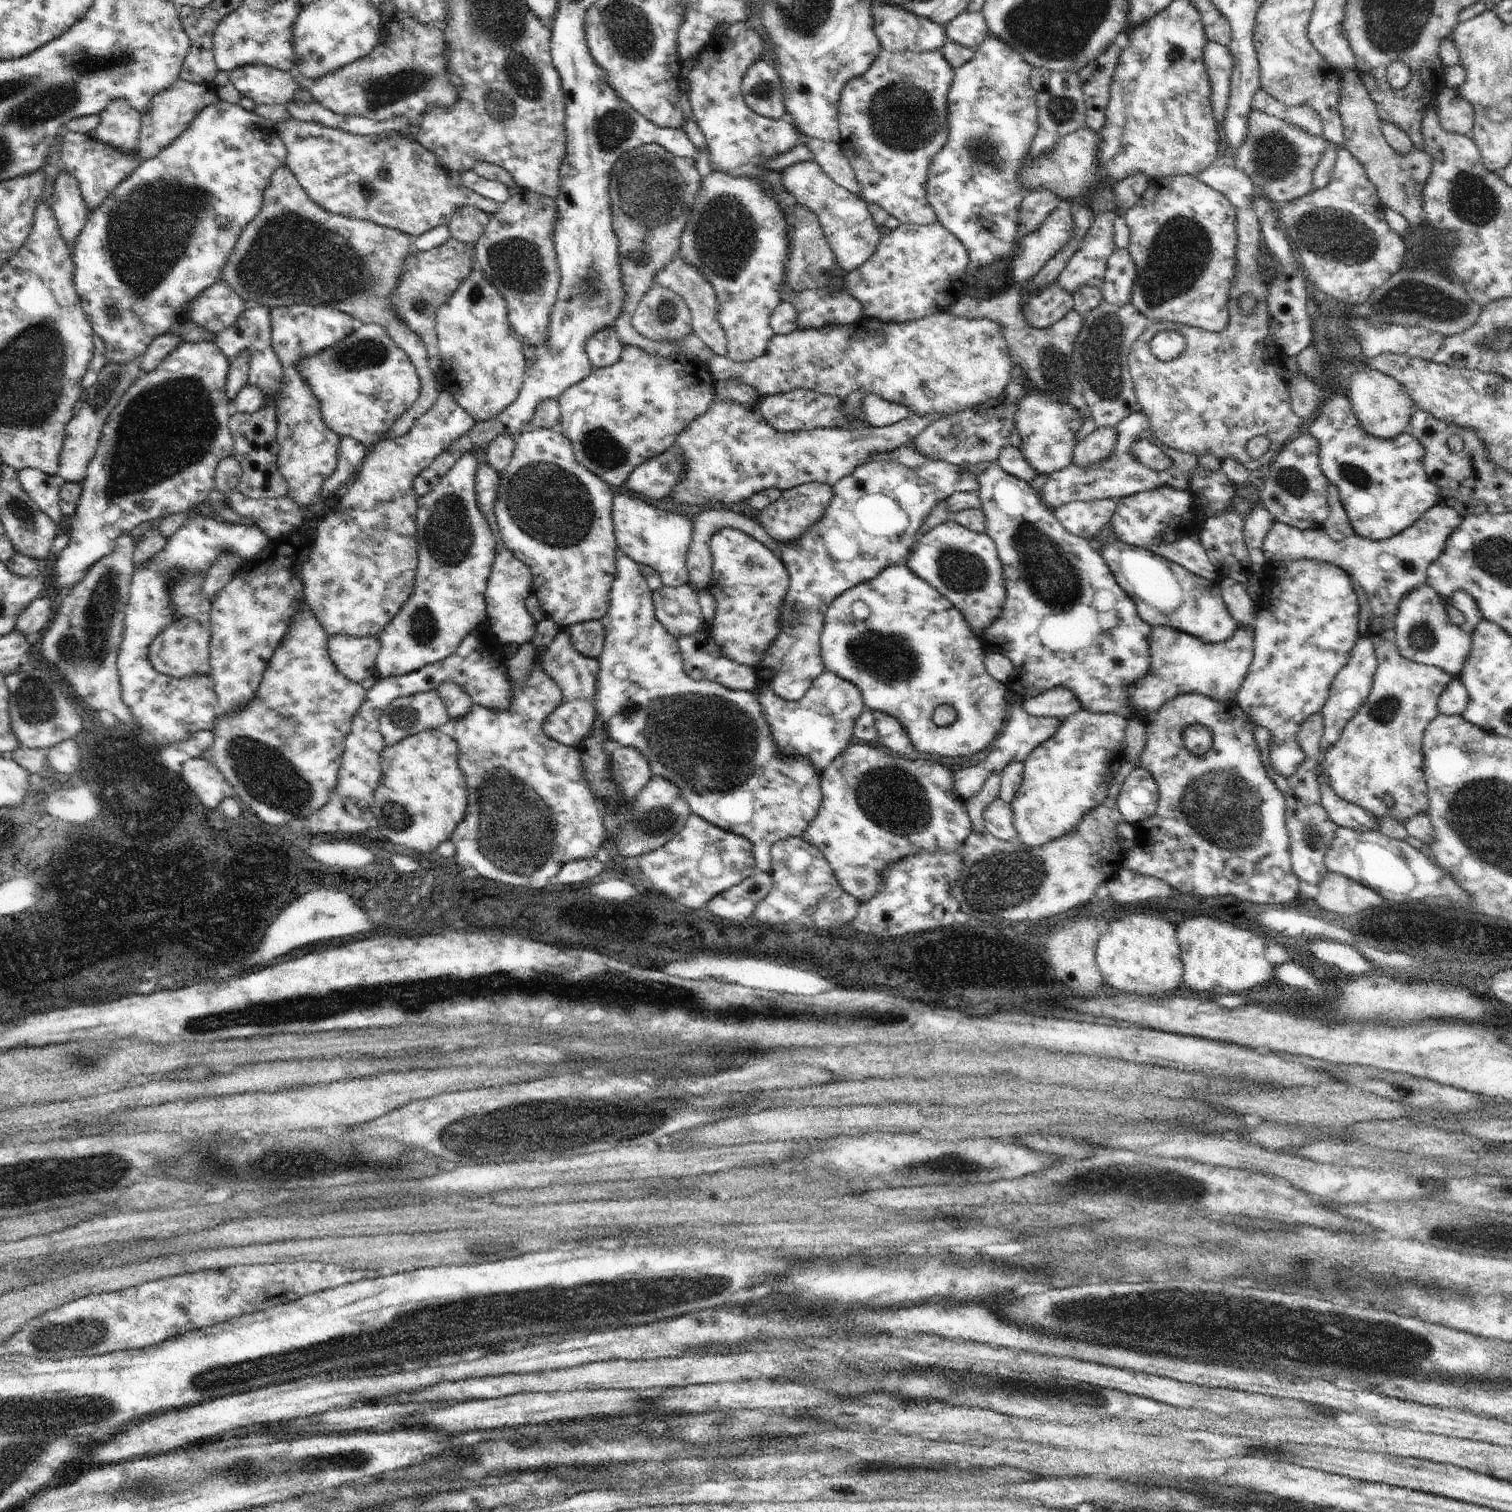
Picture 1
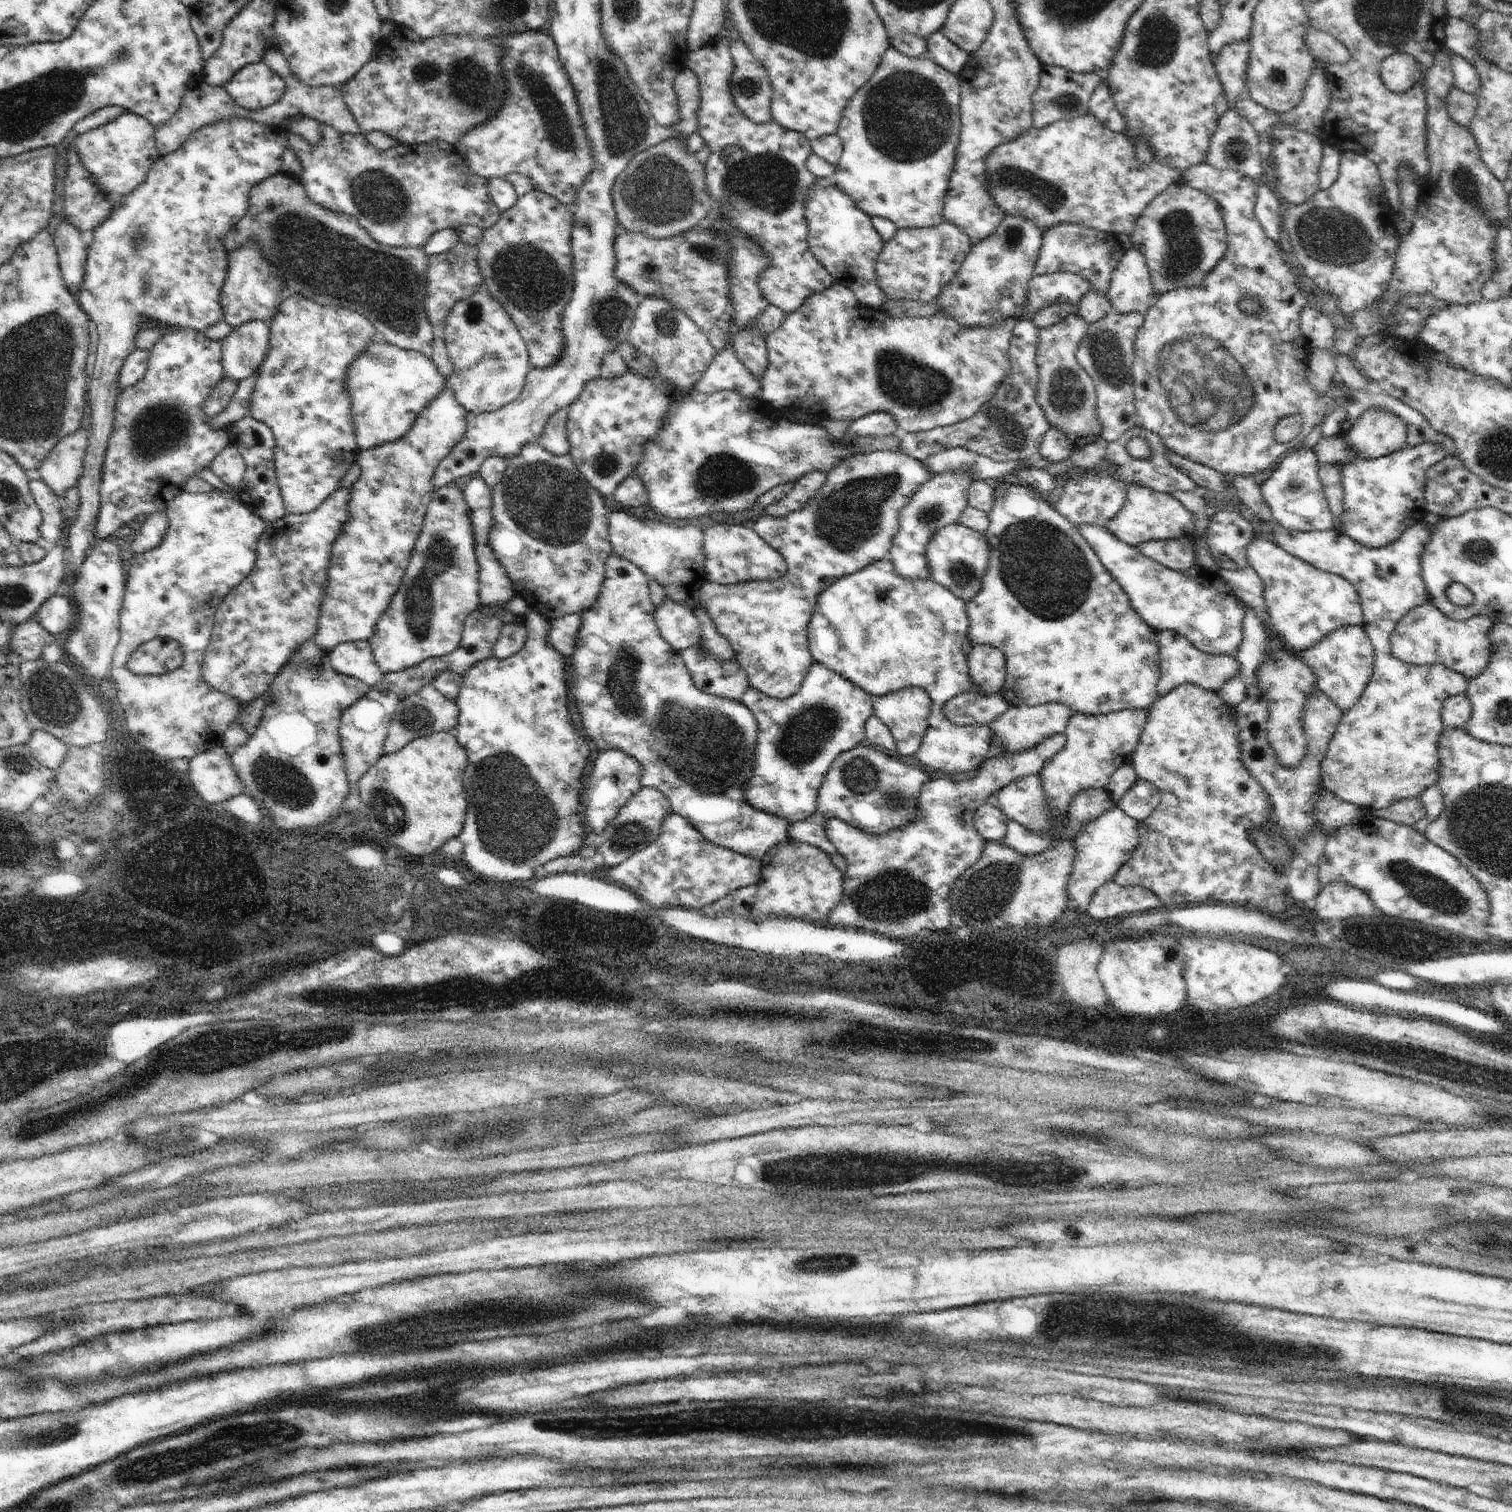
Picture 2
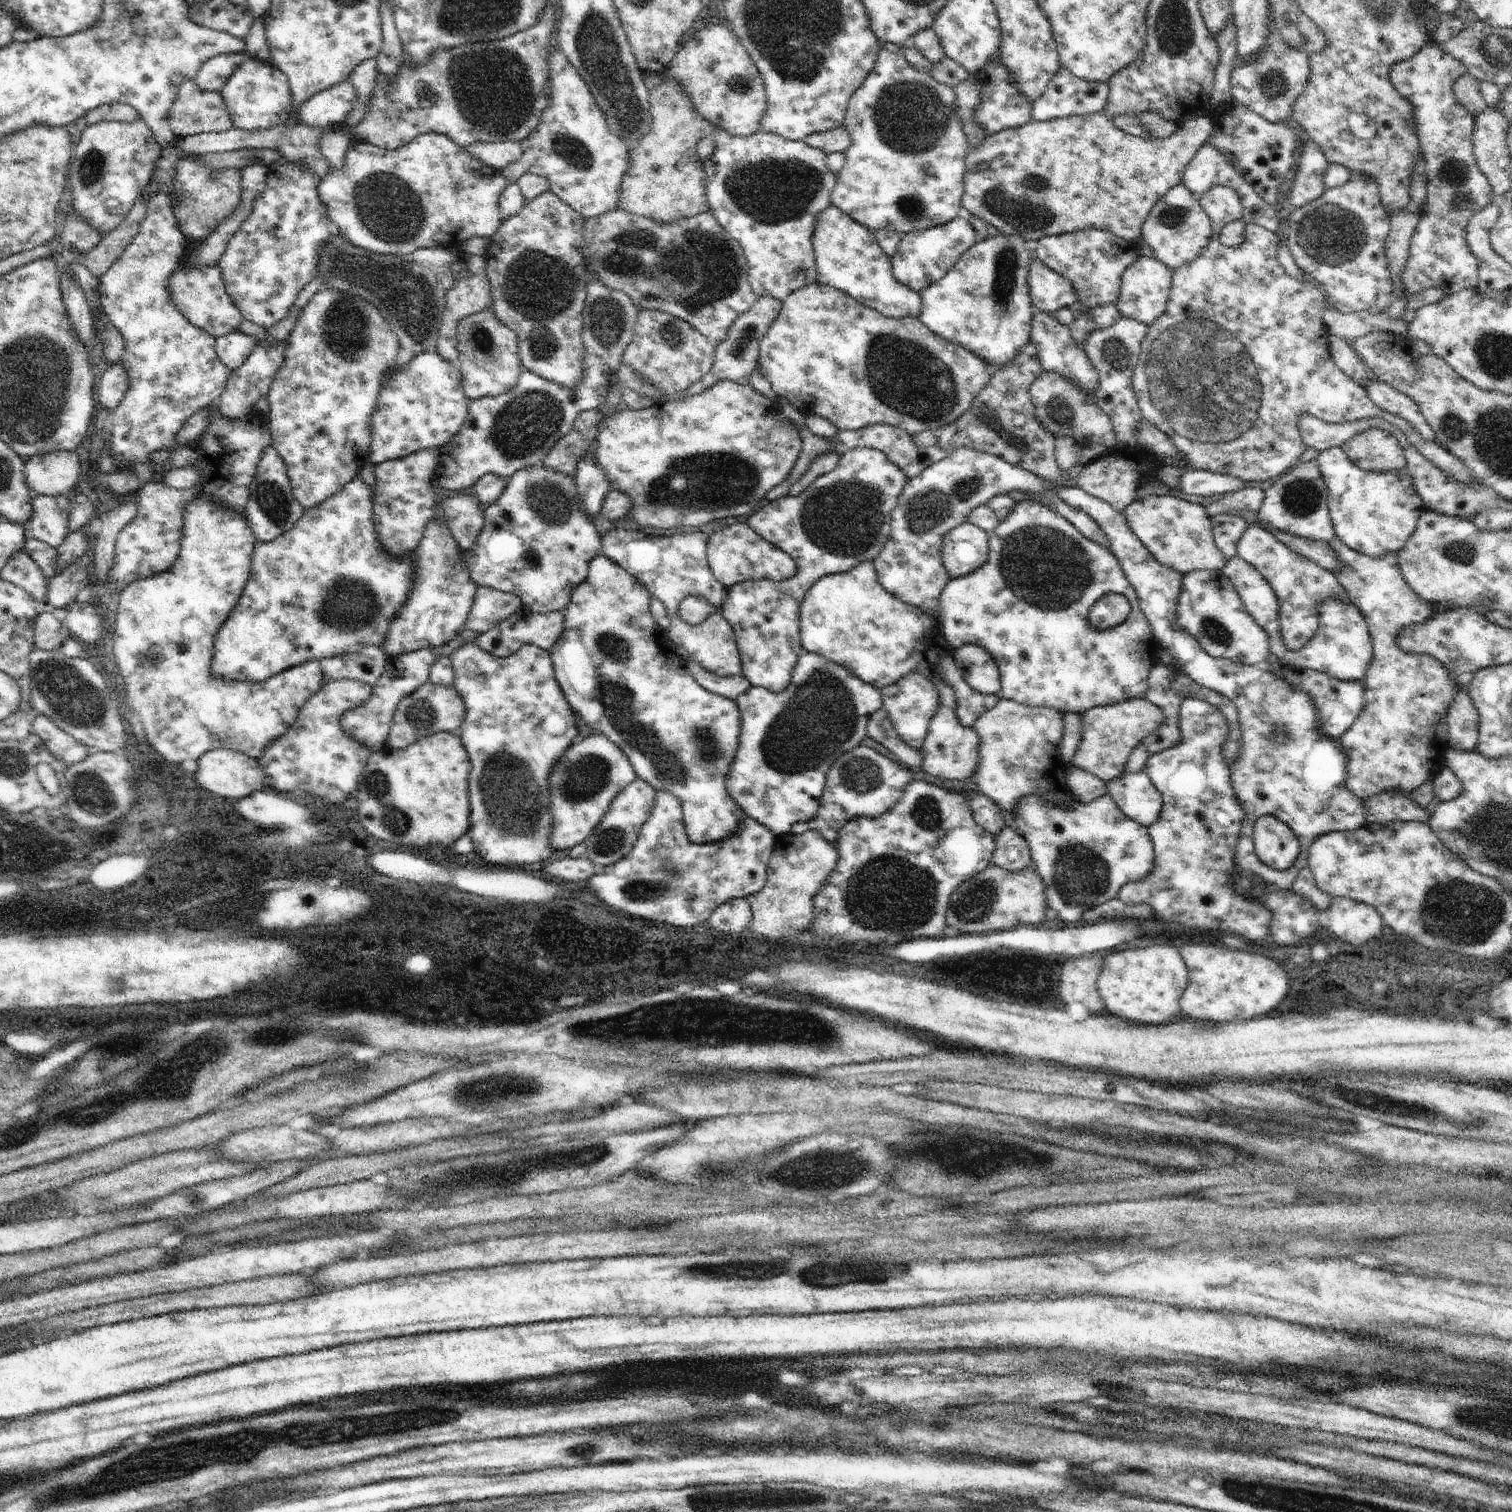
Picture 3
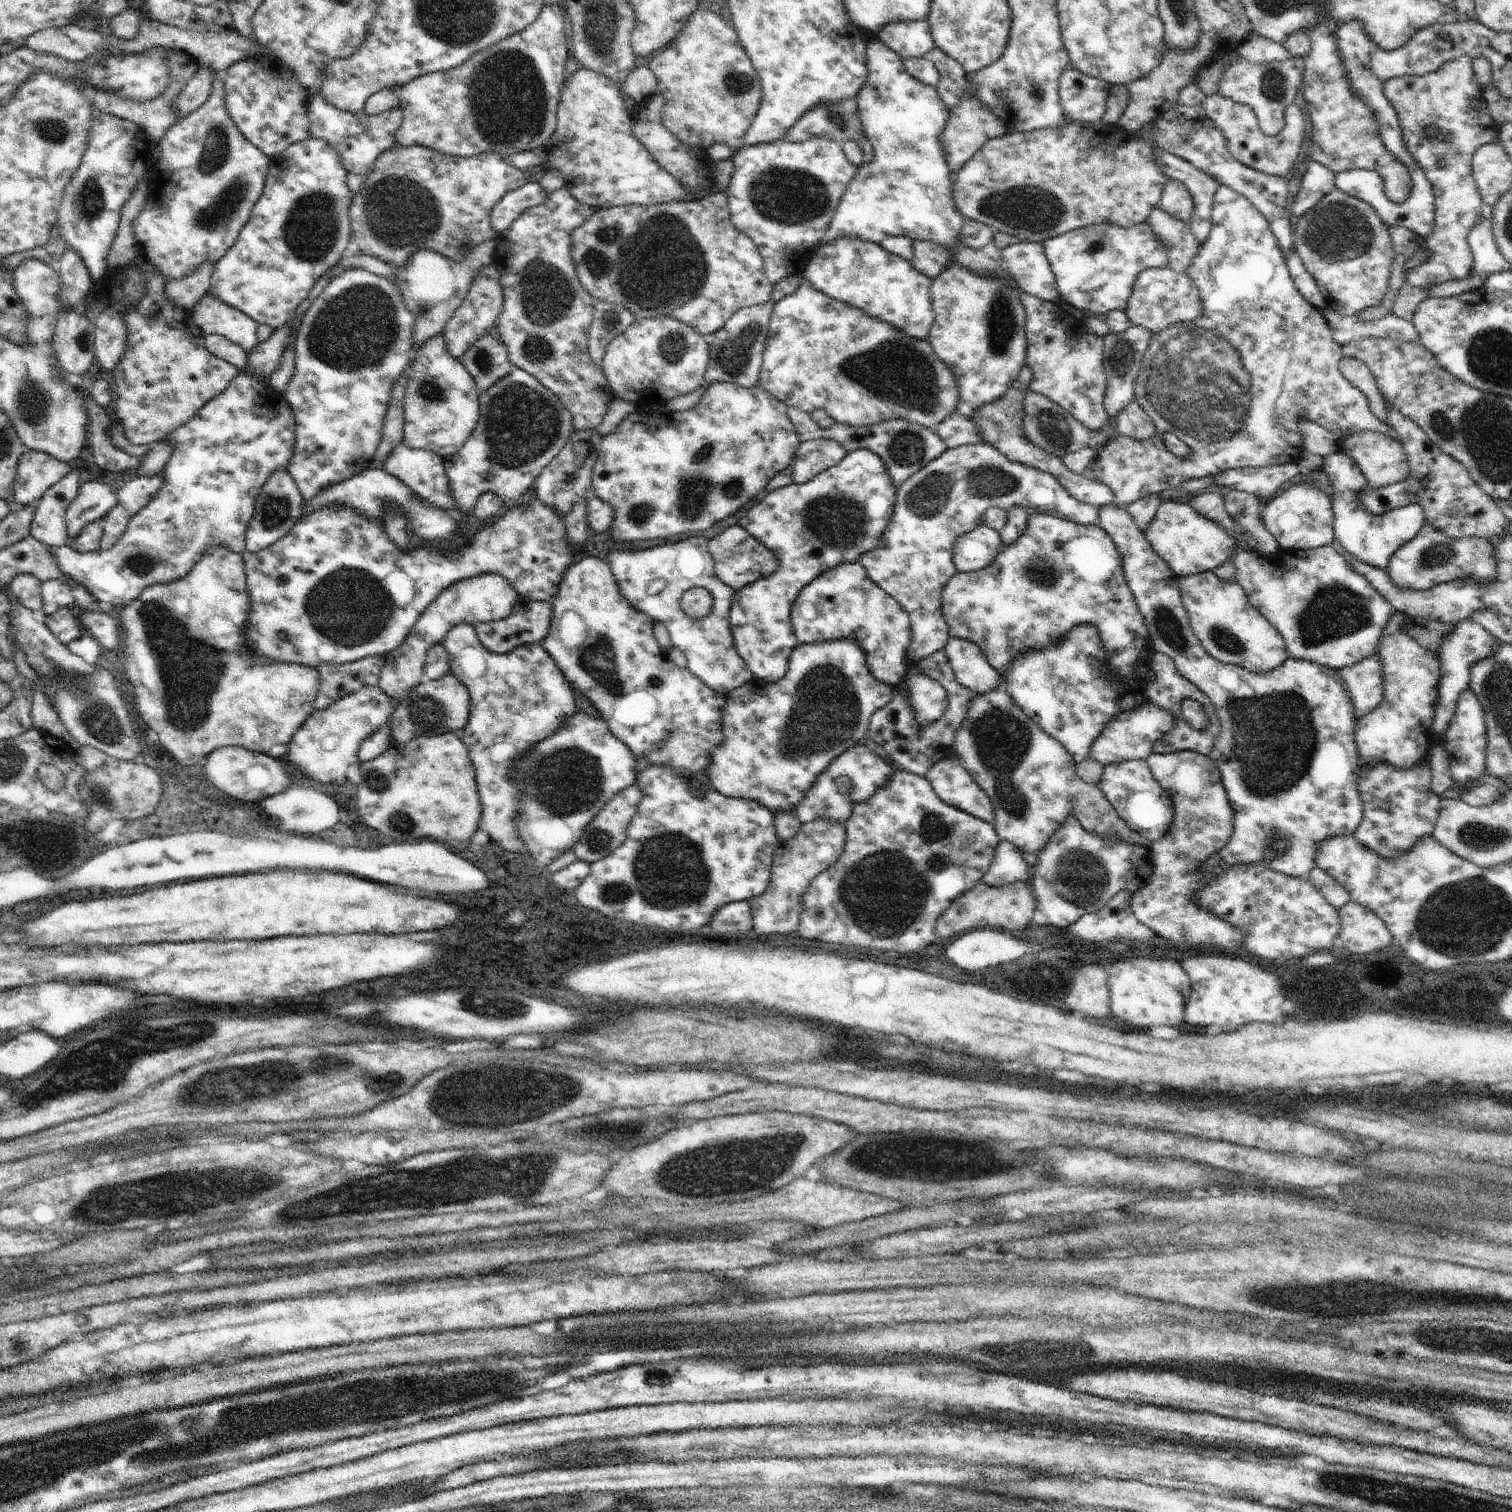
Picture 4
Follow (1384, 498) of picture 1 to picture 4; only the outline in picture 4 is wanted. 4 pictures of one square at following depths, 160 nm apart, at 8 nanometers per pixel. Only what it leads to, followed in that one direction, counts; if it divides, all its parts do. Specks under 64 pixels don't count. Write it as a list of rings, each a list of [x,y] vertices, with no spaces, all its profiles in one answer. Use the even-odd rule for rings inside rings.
[[[1344,451],[1323,457],[1322,472],[1327,474],[1329,484],[1333,489],[1331,500],[1333,510],[1333,531],[1336,540],[1363,563],[1374,568],[1386,569],[1390,557],[1406,544],[1425,523],[1425,512],[1420,505],[1411,504],[1374,514],[1365,509],[1361,501],[1361,492],[1369,486],[1359,464]]]

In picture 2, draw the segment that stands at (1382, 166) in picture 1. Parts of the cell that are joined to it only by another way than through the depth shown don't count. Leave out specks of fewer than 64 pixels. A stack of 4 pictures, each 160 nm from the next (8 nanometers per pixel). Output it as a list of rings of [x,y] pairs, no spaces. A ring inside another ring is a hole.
[[[1312,26],[1305,36],[1305,43],[1317,65],[1345,65],[1350,59],[1349,50],[1344,44],[1330,33],[1319,31]]]

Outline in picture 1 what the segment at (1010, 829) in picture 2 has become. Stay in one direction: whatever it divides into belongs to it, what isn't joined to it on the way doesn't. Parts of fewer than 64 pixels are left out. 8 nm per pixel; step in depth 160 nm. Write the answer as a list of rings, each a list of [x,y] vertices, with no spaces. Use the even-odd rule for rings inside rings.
[[[1080,709],[1067,716],[1057,732],[1023,760],[1025,771],[1022,784],[1011,802],[1013,823],[1017,830],[1016,840],[1022,841],[1026,846],[1035,847],[1060,838],[1074,830],[1086,814],[1104,802],[1111,780],[1120,772],[1121,762],[1126,756],[1123,750],[1127,719],[1116,713],[1093,713]]]

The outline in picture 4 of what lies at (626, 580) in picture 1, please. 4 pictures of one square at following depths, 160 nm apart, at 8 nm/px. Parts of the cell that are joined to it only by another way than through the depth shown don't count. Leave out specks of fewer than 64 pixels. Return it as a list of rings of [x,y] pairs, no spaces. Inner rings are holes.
[[[589,556],[581,561],[574,563],[566,571],[565,577],[559,586],[557,595],[552,600],[553,615],[551,625],[546,638],[541,642],[546,652],[554,659],[555,665],[562,671],[566,682],[569,682],[573,690],[581,692],[590,704],[600,713],[602,719],[608,725],[612,734],[627,744],[632,754],[638,759],[646,759],[648,765],[656,765],[659,767],[669,767],[678,775],[690,779],[689,786],[696,791],[701,785],[704,787],[710,784],[709,766],[711,765],[712,753],[723,743],[723,712],[727,705],[726,696],[716,694],[711,688],[708,688],[687,666],[677,667],[664,652],[663,648],[658,644],[656,637],[653,636],[652,619],[641,610],[633,607],[621,593],[617,578],[614,576],[613,570],[609,562],[604,562],[596,556]]]

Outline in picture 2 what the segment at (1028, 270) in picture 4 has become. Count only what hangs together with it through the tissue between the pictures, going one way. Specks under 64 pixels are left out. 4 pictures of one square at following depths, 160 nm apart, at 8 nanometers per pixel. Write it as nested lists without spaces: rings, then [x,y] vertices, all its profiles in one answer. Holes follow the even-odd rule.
[[[1070,271],[1033,276],[1027,292],[1029,314],[1050,303],[1076,305],[1092,288],[1087,278]]]

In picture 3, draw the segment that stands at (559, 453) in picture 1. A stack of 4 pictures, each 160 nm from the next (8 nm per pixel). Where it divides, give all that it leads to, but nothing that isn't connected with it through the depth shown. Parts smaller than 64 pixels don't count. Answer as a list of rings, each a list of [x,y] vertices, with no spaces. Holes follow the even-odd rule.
[[[528,466],[507,480],[502,495],[485,511],[484,523],[474,548],[462,550],[470,570],[470,582],[498,591],[516,594],[533,612],[562,611],[570,604],[574,588],[586,580],[590,560],[602,555],[602,540],[591,520],[582,510],[582,498],[576,492],[576,478],[560,474],[546,466]]]

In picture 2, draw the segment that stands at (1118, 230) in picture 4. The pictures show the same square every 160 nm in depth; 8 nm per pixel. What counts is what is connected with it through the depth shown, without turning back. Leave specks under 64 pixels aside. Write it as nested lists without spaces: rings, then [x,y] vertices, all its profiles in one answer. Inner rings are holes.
[[[1060,223],[1044,230],[1033,276],[1070,271],[1087,278],[1092,283],[1092,290],[1106,294],[1113,270],[1125,252],[1115,234],[1074,223]]]

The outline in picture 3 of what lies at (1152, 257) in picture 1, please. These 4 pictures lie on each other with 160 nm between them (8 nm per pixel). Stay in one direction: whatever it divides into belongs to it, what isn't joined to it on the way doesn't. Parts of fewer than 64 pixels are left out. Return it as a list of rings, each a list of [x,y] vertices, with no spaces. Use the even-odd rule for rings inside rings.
[[[1181,183],[1170,188],[1166,197],[1154,206],[1142,226],[1140,243],[1145,252],[1174,272],[1176,268],[1194,262],[1206,250],[1211,237],[1210,218],[1200,205],[1198,197]]]

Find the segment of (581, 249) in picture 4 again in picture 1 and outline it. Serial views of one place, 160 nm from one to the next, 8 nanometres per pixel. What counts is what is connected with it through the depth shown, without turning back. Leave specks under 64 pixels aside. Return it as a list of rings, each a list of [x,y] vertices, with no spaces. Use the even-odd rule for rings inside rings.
[[[678,256],[672,259],[672,262],[660,273],[654,277],[653,286],[661,286],[669,288],[679,294],[689,306],[692,315],[692,326],[696,336],[708,346],[711,354],[724,356],[727,354],[727,338],[722,325],[717,319],[718,301],[714,287],[702,276],[695,268],[688,266],[686,261]]]

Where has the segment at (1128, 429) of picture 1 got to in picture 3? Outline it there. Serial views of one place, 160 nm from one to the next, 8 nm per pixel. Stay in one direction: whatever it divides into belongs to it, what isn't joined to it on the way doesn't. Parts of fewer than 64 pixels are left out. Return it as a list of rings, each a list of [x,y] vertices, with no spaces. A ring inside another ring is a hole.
[[[1210,470],[1186,471],[1180,476],[1181,494],[1192,496],[1228,495],[1241,490],[1248,484],[1238,475],[1214,473]]]

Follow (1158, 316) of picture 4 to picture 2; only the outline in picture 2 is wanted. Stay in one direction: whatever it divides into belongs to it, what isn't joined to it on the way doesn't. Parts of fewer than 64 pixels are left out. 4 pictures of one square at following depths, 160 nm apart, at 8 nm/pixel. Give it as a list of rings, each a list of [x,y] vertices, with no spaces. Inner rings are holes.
[[[1134,247],[1127,250],[1114,268],[1105,297],[1118,313],[1147,310],[1157,300],[1151,289],[1146,259]]]

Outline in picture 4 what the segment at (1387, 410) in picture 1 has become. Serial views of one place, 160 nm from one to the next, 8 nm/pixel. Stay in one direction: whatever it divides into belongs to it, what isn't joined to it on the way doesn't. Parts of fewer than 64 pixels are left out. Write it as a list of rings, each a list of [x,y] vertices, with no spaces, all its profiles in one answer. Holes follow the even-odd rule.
[[[1375,431],[1355,432],[1341,443],[1340,450],[1352,457],[1366,476],[1369,486],[1373,489],[1385,487],[1408,478],[1410,465],[1404,447],[1390,435]]]

